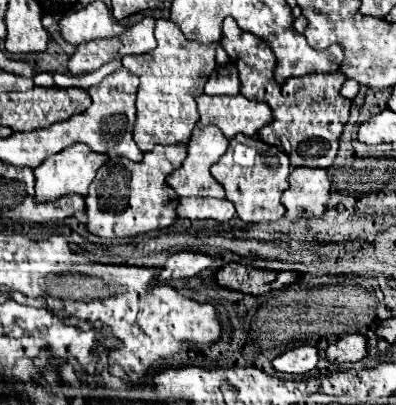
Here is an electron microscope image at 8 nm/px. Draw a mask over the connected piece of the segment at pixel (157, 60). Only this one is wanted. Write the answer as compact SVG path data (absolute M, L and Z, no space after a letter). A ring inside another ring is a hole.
M170 19L156 21L156 49L140 57L124 57L122 65L140 77L138 101L136 101L136 125L134 141L140 151L150 151L154 145L172 145L190 139L192 129L198 123L196 95L202 93L206 79L216 69L218 43L202 45L182 35L178 25Z

